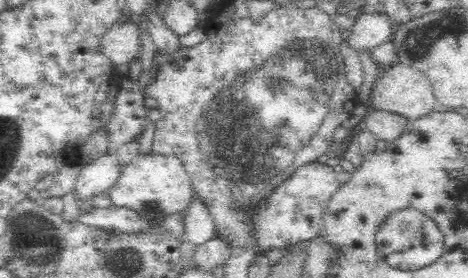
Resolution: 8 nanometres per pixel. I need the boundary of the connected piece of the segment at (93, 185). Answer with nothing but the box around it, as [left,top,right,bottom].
[70,154,121,223]

